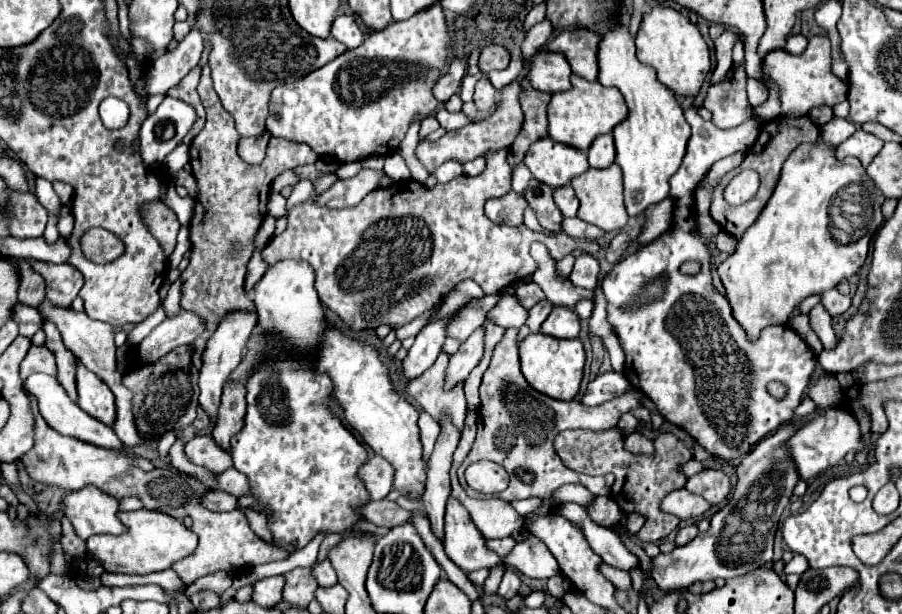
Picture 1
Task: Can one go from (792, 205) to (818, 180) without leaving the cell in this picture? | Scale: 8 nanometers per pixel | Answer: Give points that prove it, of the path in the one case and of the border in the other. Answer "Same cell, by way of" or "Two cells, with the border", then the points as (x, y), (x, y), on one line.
Same cell, by way of (804, 194)

